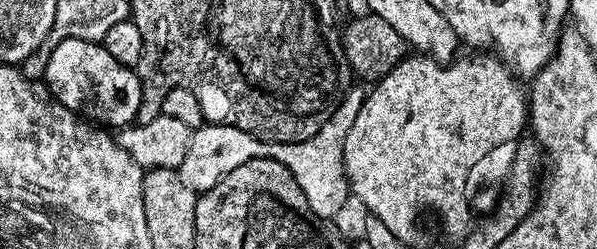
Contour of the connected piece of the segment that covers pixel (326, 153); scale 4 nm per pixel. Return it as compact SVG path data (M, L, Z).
M351 85L334 114L306 142L261 142L259 138L253 138L248 132L235 126L203 124L191 133L187 155L180 167L184 184L188 184L188 188L196 192L203 192L246 161L253 158L271 158L293 172L296 184L300 184L306 203L316 216L333 219L334 214L340 213L345 208L346 201L351 201L352 198L350 182L344 168L344 140L348 136L348 128L352 128L352 123L356 121L356 112L360 112L367 93L367 87Z

